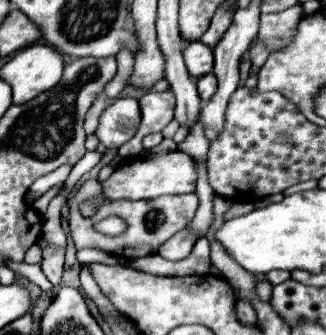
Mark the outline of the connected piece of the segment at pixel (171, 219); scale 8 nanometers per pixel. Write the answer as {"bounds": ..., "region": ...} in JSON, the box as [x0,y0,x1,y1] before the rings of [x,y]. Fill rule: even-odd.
{"bounds":[69,180,199,258],"region":[[[87,180],[73,196],[71,202],[71,218],[69,218],[69,228],[71,228],[71,236],[77,248],[101,248],[109,254],[115,256],[129,256],[129,258],[143,258],[149,254],[157,254],[161,244],[167,242],[173,234],[177,234],[179,230],[183,230],[195,216],[199,206],[197,194],[181,194],[181,196],[159,196],[155,200],[103,200],[103,192],[101,192],[101,184],[97,180]],[[83,200],[101,200],[95,208],[93,216],[83,216],[81,214],[81,204]],[[109,216],[119,216],[125,224],[127,230],[119,236],[107,236],[101,232],[93,230],[93,222],[99,222],[103,218]]]}

